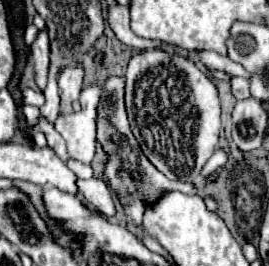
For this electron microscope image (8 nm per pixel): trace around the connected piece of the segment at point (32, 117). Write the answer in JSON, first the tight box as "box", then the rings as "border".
{"box":[22,105,41,133],"border":[[[25,105],[25,107],[22,107],[22,113],[24,114],[25,119],[27,119],[27,125],[31,133],[32,128],[35,127],[35,125],[37,125],[37,121],[39,121],[39,117],[41,117],[40,110],[37,107]]]}

